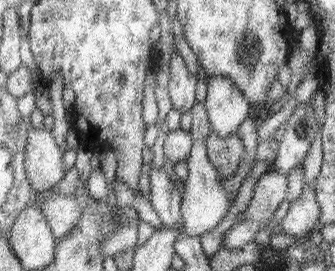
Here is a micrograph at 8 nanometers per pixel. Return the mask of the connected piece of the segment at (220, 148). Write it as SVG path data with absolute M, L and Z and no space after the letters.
M211 131L206 144L208 157L223 177L229 178L239 172L248 152L241 135L235 133L228 138L223 138L215 131Z

